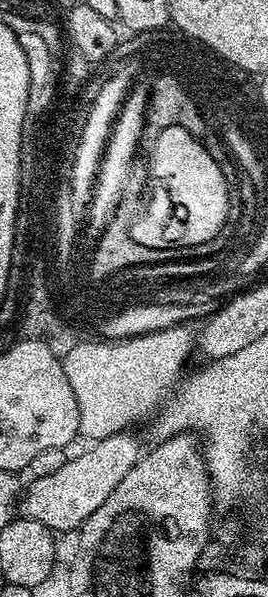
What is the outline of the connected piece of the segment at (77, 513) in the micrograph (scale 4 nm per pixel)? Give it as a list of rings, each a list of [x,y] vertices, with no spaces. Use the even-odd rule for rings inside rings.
[[[132,432],[115,434],[99,440],[93,441],[89,450],[84,450],[81,454],[72,454],[54,476],[42,476],[32,478],[27,483],[22,494],[22,514],[30,520],[38,520],[38,524],[46,524],[53,532],[60,530],[79,531],[80,525],[98,508],[102,508],[102,503],[122,484],[122,476],[134,468],[134,464],[140,459],[142,447],[138,439]]]

